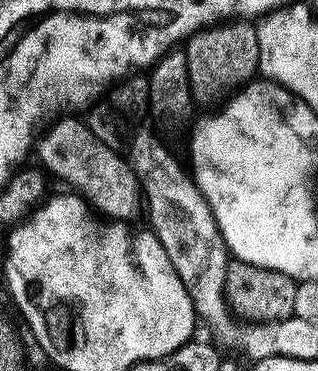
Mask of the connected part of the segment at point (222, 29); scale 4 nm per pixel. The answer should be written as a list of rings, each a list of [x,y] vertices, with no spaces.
[[[230,19],[202,29],[188,38],[183,50],[192,100],[201,105],[220,106],[234,93],[244,89],[259,73],[257,25],[245,19]]]

